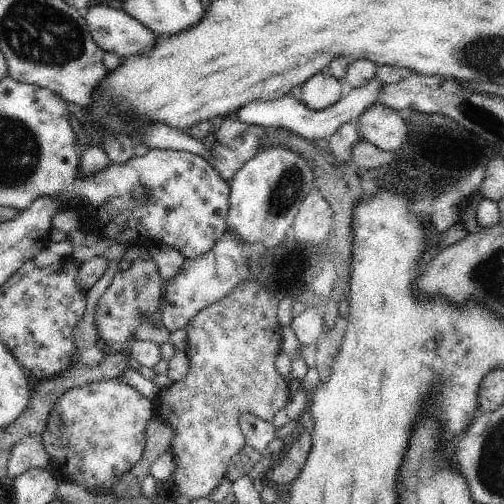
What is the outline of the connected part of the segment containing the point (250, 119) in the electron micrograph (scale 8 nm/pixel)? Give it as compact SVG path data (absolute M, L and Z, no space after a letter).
M374 77L372 80L368 81L368 84L365 84L363 87L358 87L357 89L352 89L345 98L341 98L336 104L321 111L312 110L302 101L294 100L286 95L275 101L257 100L251 102L245 107L242 107L240 112L237 112L236 116L240 121L247 122L249 125L260 125L270 128L282 127L311 140L324 137L329 138L338 130L338 127L342 123L353 118L358 119L369 106L378 103L384 84L385 81L381 78Z

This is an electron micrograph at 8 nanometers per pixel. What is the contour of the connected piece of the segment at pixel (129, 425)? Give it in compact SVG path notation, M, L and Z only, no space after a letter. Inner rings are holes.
M116 378L74 389L63 395L51 410L41 437L48 454L59 464L60 476L86 490L100 487L101 491L106 492L114 486L112 482L115 476L128 472L142 458L147 445L146 425L152 416L152 400L135 388L118 382Z

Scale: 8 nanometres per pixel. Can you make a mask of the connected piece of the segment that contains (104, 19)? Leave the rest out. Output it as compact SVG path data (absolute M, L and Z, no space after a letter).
M94 2L82 12L91 37L103 51L127 57L147 53L155 40L162 37L127 15L122 9Z

